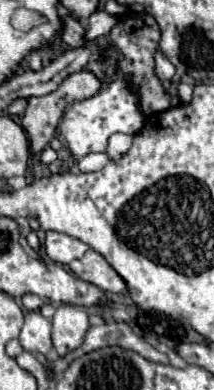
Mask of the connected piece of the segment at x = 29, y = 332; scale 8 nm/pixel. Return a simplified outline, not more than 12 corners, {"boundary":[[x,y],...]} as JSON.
{"boundary":[[25,313],[19,341],[29,353],[49,355],[51,321]]}

